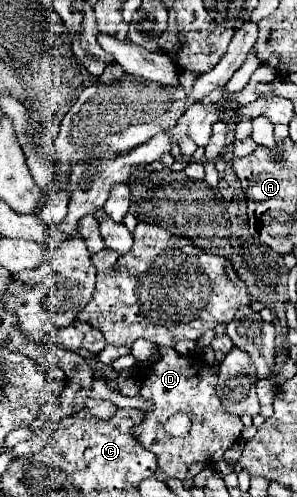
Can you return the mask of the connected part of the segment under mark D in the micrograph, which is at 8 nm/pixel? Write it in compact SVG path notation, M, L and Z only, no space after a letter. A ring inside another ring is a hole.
M165 346L159 348L159 354L161 358L145 370L141 392L139 392L143 398L153 400L153 410L147 412L145 422L135 426L133 434L139 436L141 444L157 456L159 470L167 478L185 480L191 464L195 462L215 464L225 454L225 450L229 450L239 440L243 422L239 416L229 414L223 408L215 392L217 374L211 372L211 366L207 362L203 362L195 354L181 356L173 348L165 348ZM177 412L189 416L191 420L191 428L183 436L171 436L163 430L167 418L171 418Z

